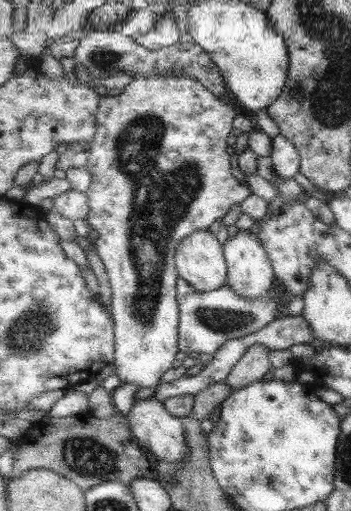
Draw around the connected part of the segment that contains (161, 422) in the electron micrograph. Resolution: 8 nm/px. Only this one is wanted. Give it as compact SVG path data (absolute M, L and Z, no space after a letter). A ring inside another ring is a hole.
M155 397L136 400L128 412L128 419L131 423L132 432L144 444L144 448L152 451L158 461L170 464L182 464L188 456L188 445L186 445L186 429L183 421L172 415L164 405L163 401Z

